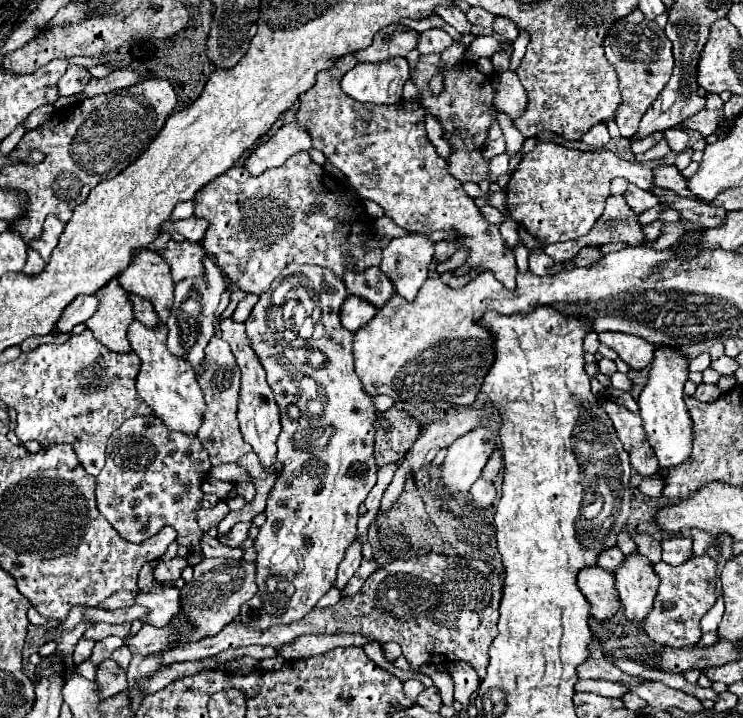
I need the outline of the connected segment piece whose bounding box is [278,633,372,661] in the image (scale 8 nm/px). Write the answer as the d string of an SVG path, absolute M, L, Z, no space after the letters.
M338 633L338 635L304 635L298 637L296 643L288 643L278 647L278 653L286 659L304 659L304 657L312 657L312 655L320 655L324 651L330 651L334 647L346 647L346 645L358 645L364 647L366 643L372 643L372 639L364 637L364 635L356 635L356 633Z

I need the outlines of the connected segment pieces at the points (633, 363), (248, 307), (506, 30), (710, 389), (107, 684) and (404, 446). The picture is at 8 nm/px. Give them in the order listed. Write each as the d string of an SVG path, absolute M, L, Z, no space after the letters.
M606 331L606 333L598 333L598 339L600 339L600 343L614 349L620 355L620 359L626 365L630 365L630 369L634 369L634 371L646 369L654 359L652 343L648 343L642 337Z
M246 295L246 297L238 303L238 307L236 307L236 311L234 311L232 317L234 317L236 321L246 321L256 303L258 303L258 295Z
M496 17L494 21L494 33L500 37L500 39L508 39L508 41L514 41L516 39L516 27L510 19L504 19L504 17Z
M700 383L696 393L692 395L696 401L702 401L702 403L714 403L718 397L720 397L720 391L716 385L706 385L706 383Z
M106 659L96 669L96 685L98 685L98 697L108 699L118 695L126 689L126 671L122 671L116 661Z
M390 409L382 415L386 419L390 419L390 431L384 431L380 427L380 423L376 423L376 447L374 447L374 451L376 451L376 465L378 467L400 461L420 435L418 421L408 417L404 411Z

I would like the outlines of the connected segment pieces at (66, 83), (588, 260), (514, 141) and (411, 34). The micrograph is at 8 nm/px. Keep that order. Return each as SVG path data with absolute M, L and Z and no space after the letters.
M78 65L68 67L68 71L58 81L58 95L60 97L70 97L74 93L80 93L80 87L84 87L84 83L88 79L90 79L90 75L84 67L78 67Z
M588 245L588 247L582 247L580 253L572 259L572 263L576 267L592 267L594 263L598 263L600 259L604 257L604 253L600 251L600 245Z
M498 111L497 121L502 129L506 142L506 153L512 157L522 148L525 138L520 131L512 125L511 119L503 111Z
M392 23L384 29L380 29L374 35L374 41L370 47L356 51L354 57L358 61L384 61L388 57L404 57L408 51L416 49L416 39L420 33L400 25L400 23Z

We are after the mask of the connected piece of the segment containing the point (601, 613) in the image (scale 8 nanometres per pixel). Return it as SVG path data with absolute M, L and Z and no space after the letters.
M592 565L580 571L578 587L590 603L590 615L598 621L606 621L620 609L620 597L614 587L614 575Z

